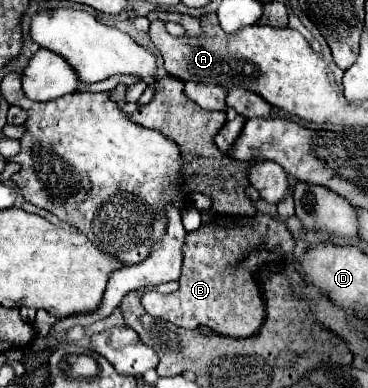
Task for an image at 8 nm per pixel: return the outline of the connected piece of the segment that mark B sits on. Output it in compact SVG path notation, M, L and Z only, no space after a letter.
M256 213L254 217L222 217L210 221L198 229L198 233L188 233L184 243L184 265L180 275L180 287L176 293L162 295L158 291L148 291L144 295L146 313L152 317L162 317L178 327L196 329L206 325L216 333L228 337L250 337L258 333L264 321L264 301L260 289L252 279L258 263L280 261L292 255L294 239L286 225L268 215Z

